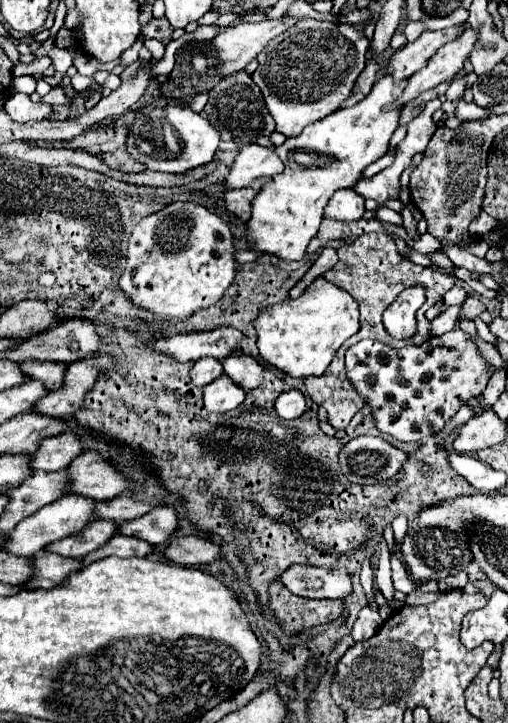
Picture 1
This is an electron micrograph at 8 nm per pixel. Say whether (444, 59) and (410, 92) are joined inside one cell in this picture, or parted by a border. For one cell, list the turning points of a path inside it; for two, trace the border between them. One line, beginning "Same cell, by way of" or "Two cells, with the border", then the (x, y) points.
Same cell, by way of (426, 75)

